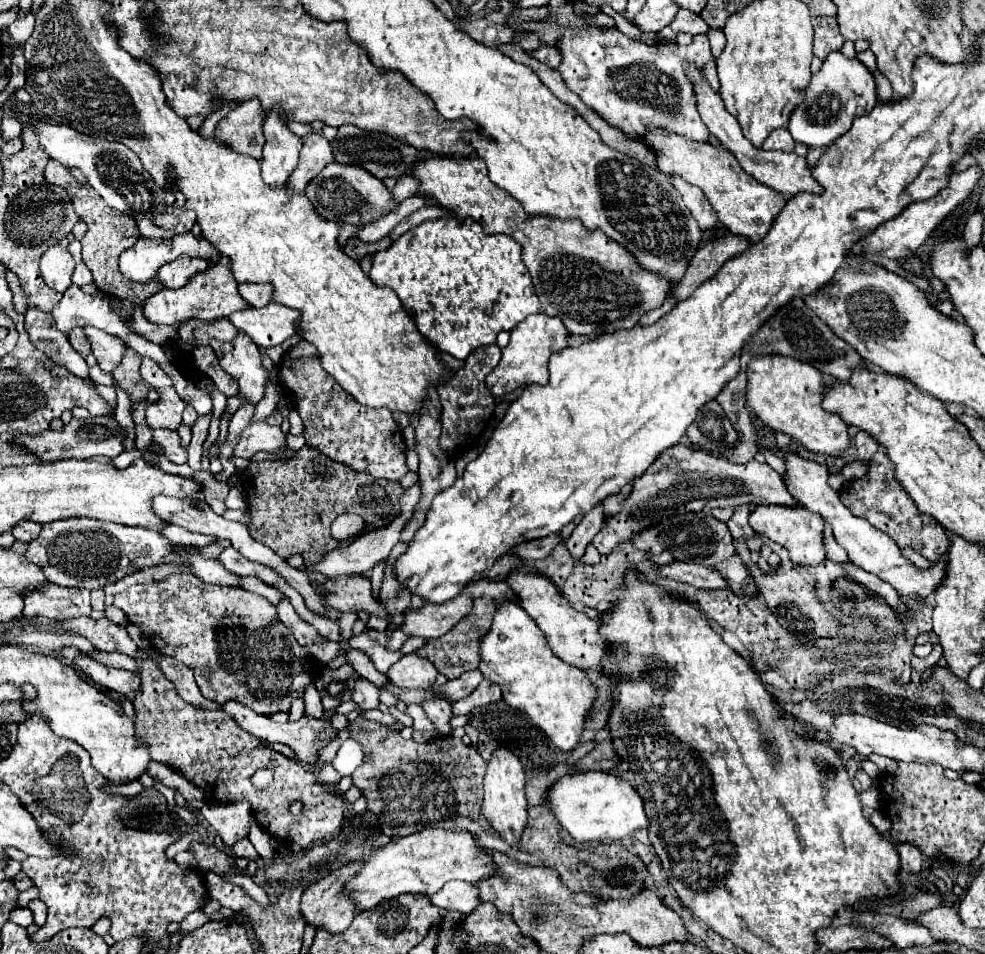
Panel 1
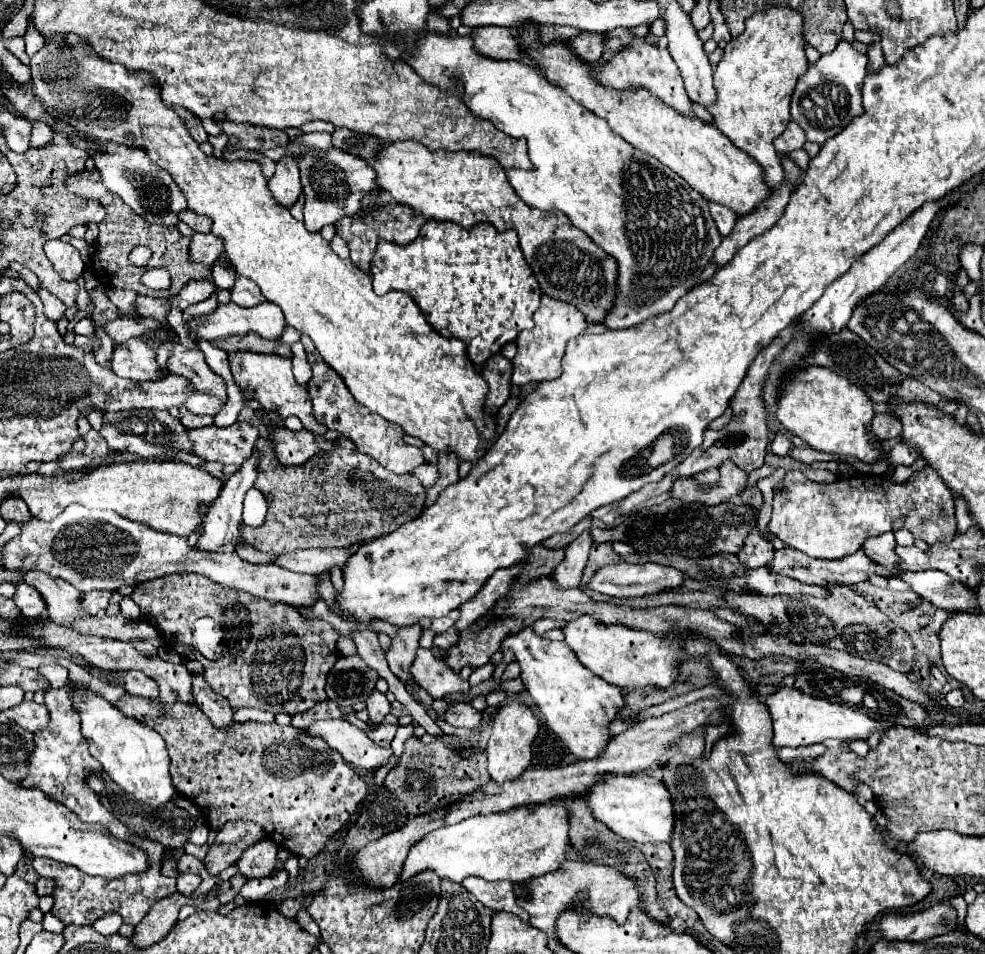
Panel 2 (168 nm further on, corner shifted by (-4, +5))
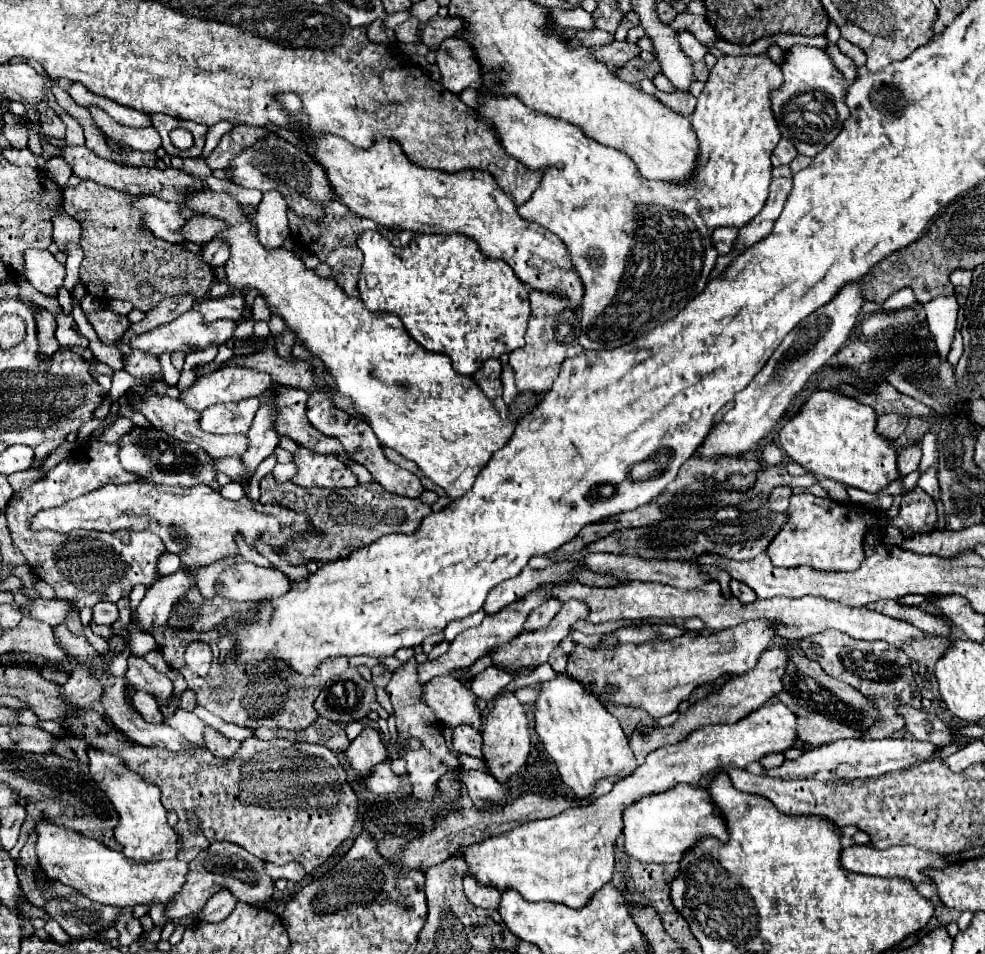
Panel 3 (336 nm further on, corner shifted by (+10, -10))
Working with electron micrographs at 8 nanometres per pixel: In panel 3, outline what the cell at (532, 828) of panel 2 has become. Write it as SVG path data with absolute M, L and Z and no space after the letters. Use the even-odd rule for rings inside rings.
M772 702L750 712L736 724L704 726L682 742L650 752L646 762L638 766L632 776L616 782L608 794L592 804L566 808L554 818L526 822L508 834L490 836L484 842L462 848L468 862L468 874L498 890L518 890L526 900L558 902L580 910L612 880L614 842L622 832L622 812L628 804L650 794L666 792L680 782L696 786L706 774L718 768L746 768L750 762L758 762L766 754L786 752L798 738L796 720L798 718L788 706Z

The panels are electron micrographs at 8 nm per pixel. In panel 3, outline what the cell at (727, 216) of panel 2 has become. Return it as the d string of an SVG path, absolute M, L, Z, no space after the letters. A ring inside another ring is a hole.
M732 226L716 228L716 232L714 232L714 236L712 236L716 250L718 250L722 256L724 256L724 254L728 254L728 252L734 248L736 236L738 236L738 230L736 230L736 228L732 228Z

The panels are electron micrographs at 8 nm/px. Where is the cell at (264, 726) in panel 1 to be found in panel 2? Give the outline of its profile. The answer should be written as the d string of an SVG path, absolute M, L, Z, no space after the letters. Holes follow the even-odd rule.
M346 719L314 721L310 727L304 729L304 733L324 739L330 749L338 751L350 767L372 769L376 765L382 765L392 753L390 749L376 745L362 729L354 727Z

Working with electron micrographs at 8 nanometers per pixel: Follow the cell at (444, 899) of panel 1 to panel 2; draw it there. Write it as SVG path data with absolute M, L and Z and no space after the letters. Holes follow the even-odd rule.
M466 877L462 881L462 885L482 903L486 905L488 909L492 911L500 911L500 909L506 909L506 911L512 911L516 913L522 921L528 923L528 915L516 907L514 903L514 891L512 891L512 883L510 881L496 881L496 883L490 883L490 881L482 881L478 877Z

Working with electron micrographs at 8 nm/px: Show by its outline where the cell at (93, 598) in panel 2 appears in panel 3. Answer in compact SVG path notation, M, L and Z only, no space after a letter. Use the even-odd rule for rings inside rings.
M100 602L94 606L94 622L112 626L118 620L118 608L112 602Z

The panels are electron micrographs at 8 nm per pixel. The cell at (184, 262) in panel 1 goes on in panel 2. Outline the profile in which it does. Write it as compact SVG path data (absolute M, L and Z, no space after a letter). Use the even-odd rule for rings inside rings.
M194 233L192 235L192 243L188 249L188 259L192 263L206 263L208 267L214 265L214 261L218 259L218 255L222 253L222 239L214 237L212 233L204 235L204 233Z

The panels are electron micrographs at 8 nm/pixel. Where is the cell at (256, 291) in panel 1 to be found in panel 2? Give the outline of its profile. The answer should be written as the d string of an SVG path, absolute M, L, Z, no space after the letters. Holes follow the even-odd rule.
M238 277L236 285L232 287L232 301L240 307L254 307L266 299L262 297L262 291L258 289L258 285L254 285L254 281L246 277Z

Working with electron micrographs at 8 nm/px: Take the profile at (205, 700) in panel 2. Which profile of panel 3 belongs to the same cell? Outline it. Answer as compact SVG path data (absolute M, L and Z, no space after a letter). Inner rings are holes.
M208 728L206 738L204 738L204 746L206 746L214 756L218 756L218 758L232 758L232 756L240 750L242 742L232 740L232 738L226 738L226 736L220 734L218 730Z

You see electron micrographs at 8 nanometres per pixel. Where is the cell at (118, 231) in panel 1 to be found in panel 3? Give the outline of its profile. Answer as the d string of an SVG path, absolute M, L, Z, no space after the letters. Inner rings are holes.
M82 180L76 188L64 188L64 210L82 222L82 236L80 236L80 246L84 248L84 260L80 264L80 282L84 284L86 292L96 296L100 302L110 302L110 300L130 300L134 308L146 312L148 308L154 308L156 302L160 302L166 296L180 296L184 292L194 294L196 298L202 298L210 286L214 284L214 268L200 260L198 254L188 252L182 244L170 244L164 242L150 232L144 232L140 228L140 220L128 212L128 204L132 204L132 196L126 192L118 192L112 188L104 188L92 180ZM146 282L154 286L154 292L150 296L142 296L138 286Z

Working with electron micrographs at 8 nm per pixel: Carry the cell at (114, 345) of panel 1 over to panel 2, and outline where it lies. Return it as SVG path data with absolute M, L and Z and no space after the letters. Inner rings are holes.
M132 337L114 347L112 355L112 371L118 377L126 377L132 381L158 381L166 377L166 371L160 371L156 365L156 353L146 347L142 337Z

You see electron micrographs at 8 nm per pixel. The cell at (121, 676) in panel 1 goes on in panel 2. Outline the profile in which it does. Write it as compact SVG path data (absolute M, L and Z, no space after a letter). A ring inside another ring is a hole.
M124 671L124 689L130 695L144 695L144 697L158 697L158 685L154 679L146 677L140 671Z

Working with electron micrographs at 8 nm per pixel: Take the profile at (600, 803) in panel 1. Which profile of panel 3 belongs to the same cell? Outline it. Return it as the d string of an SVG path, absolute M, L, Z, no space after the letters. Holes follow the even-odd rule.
M678 784L668 792L646 796L624 810L624 848L626 854L640 862L680 862L680 856L698 844L700 840L712 836L720 842L728 842L728 828L720 816L720 808L712 804L710 794L702 786Z

